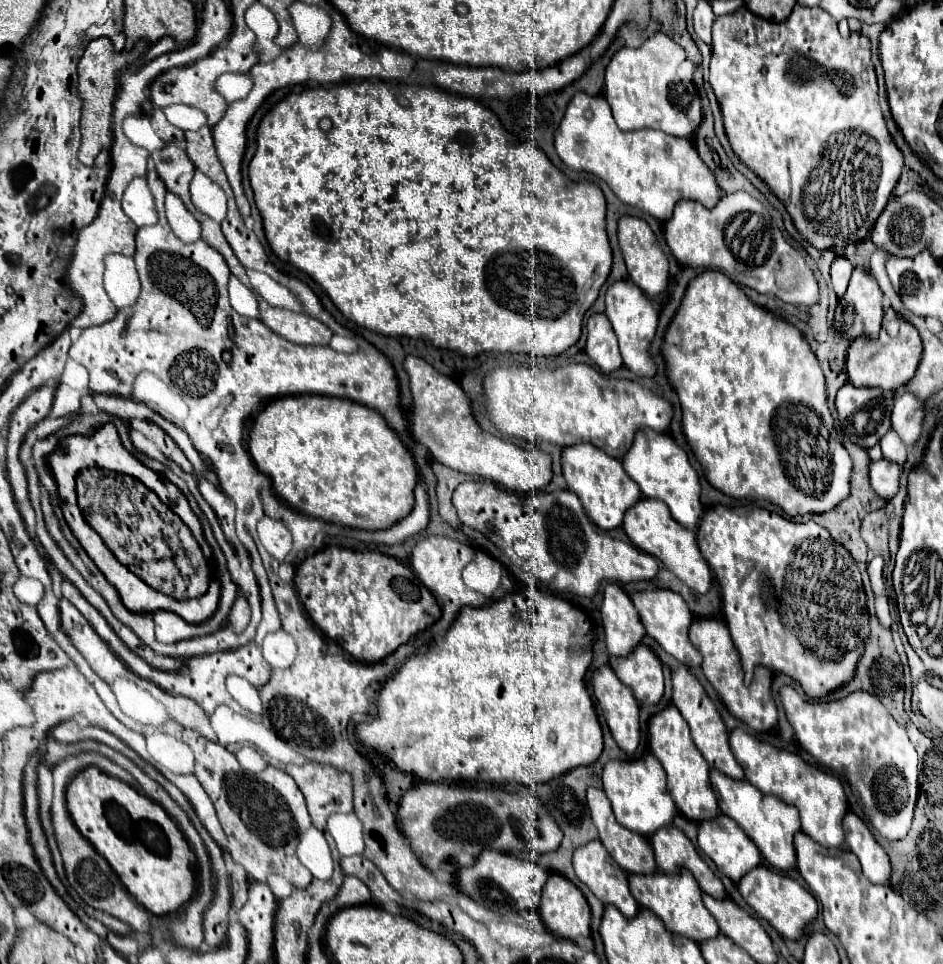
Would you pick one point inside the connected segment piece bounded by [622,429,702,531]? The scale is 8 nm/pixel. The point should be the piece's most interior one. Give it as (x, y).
(662, 470)

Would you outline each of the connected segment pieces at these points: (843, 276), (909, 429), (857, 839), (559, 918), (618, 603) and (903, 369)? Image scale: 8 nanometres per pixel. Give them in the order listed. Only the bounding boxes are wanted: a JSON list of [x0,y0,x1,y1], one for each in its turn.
[[830,255,854,297],[892,393,924,447],[842,811,890,885],[540,873,590,941],[600,583,646,657],[848,307,922,393]]

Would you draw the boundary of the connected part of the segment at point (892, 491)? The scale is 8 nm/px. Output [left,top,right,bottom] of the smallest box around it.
[870,459,900,499]

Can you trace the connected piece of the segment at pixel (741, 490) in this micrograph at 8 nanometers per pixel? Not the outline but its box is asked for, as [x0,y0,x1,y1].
[662,271,852,515]

